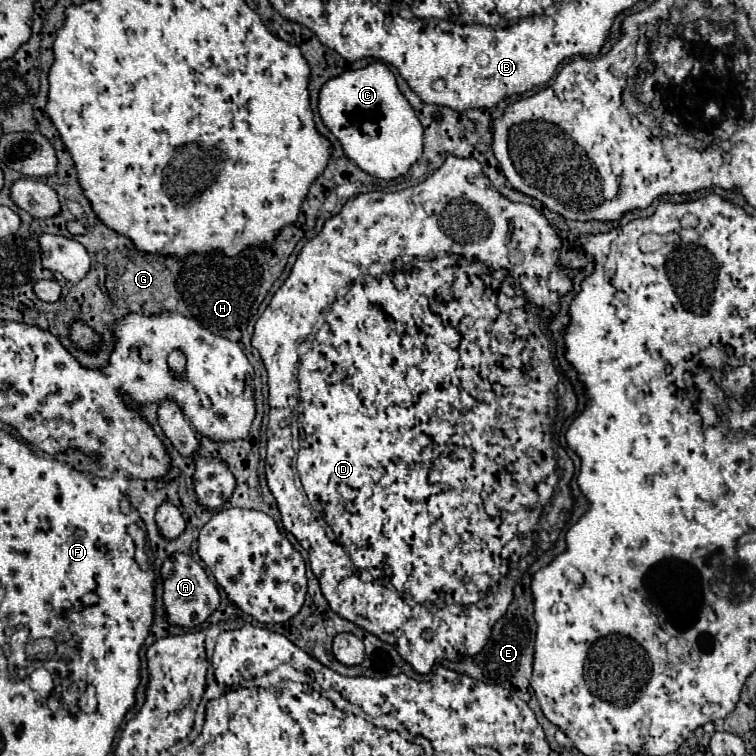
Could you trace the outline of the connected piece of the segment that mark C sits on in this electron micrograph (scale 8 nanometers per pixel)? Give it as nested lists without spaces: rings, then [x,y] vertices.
[[[372,62],[360,70],[348,70],[324,84],[318,112],[328,130],[340,140],[346,156],[366,174],[392,180],[408,172],[422,156],[424,128],[412,106],[396,88],[396,78],[382,62]]]

